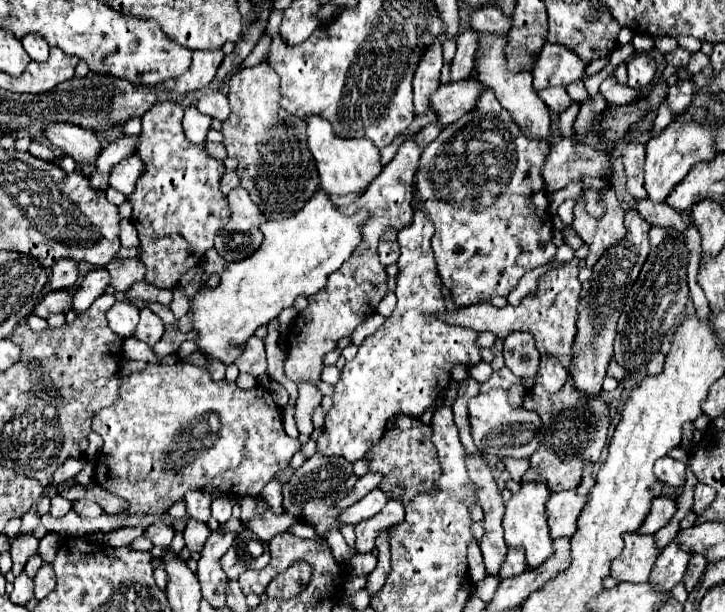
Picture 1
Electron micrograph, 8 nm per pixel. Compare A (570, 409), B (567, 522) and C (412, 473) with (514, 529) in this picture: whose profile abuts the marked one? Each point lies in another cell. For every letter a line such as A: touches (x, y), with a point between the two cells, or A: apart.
A: touches (540, 481)
B: touches (546, 518)
C: apart

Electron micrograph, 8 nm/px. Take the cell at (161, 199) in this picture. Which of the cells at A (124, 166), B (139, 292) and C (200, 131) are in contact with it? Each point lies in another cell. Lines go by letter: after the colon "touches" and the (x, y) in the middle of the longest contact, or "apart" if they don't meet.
A: touches (140, 172)
B: touches (156, 287)
C: touches (184, 132)

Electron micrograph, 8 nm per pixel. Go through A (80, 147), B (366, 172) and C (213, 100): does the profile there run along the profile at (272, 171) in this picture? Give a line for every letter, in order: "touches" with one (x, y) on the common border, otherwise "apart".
A: apart
B: touches (311, 153)
C: touches (229, 108)

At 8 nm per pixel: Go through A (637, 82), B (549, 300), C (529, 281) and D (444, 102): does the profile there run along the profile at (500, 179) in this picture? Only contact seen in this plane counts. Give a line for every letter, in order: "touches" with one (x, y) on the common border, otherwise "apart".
A: apart
B: touches (472, 304)
C: touches (527, 271)
D: touches (467, 111)

